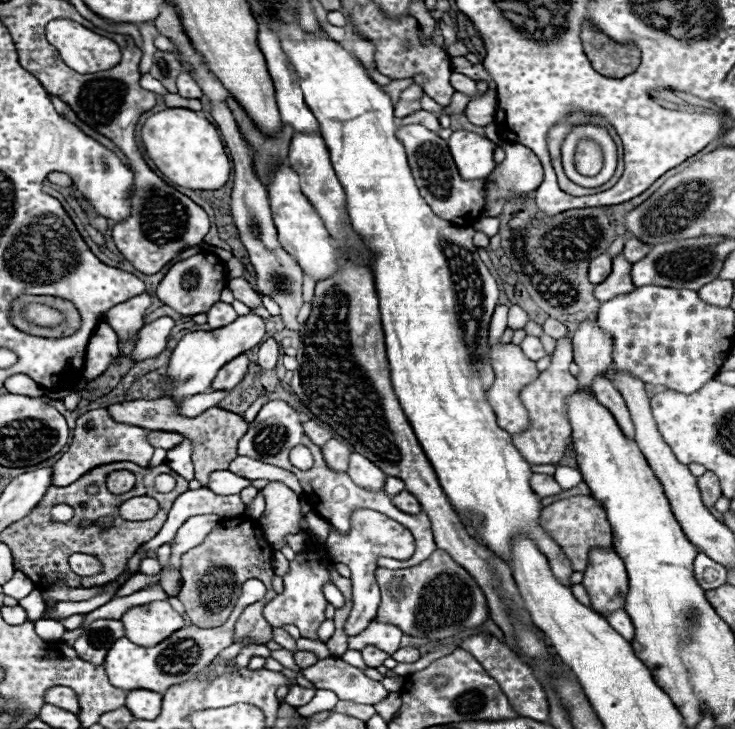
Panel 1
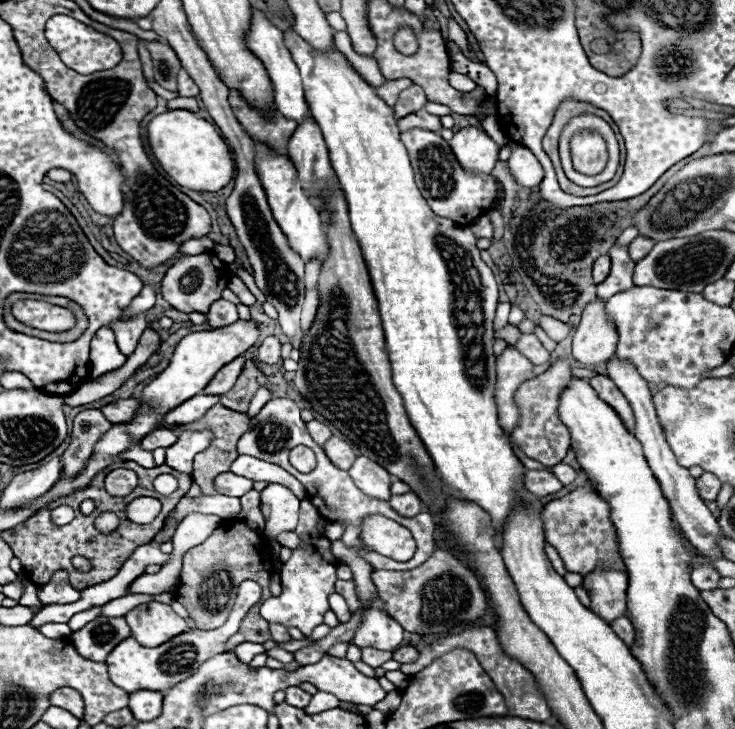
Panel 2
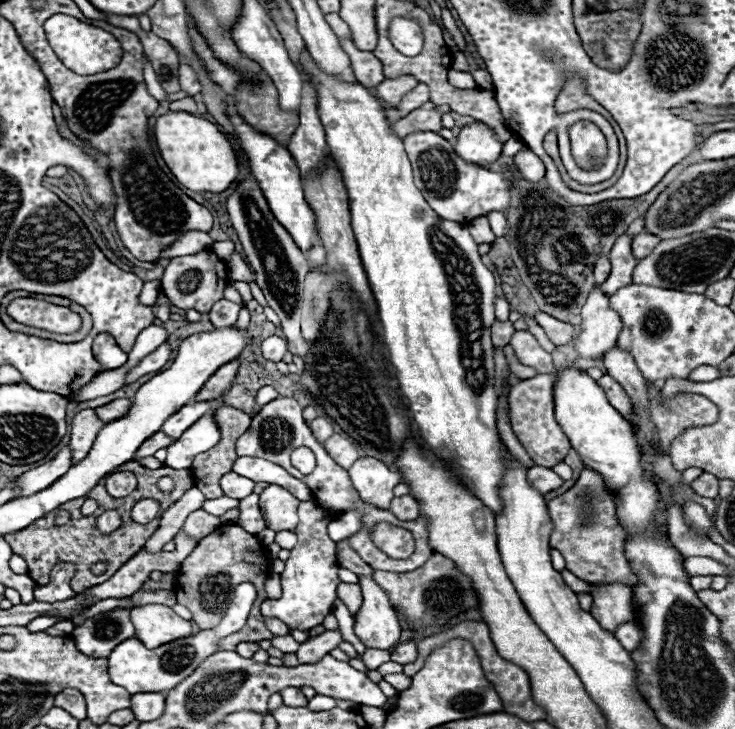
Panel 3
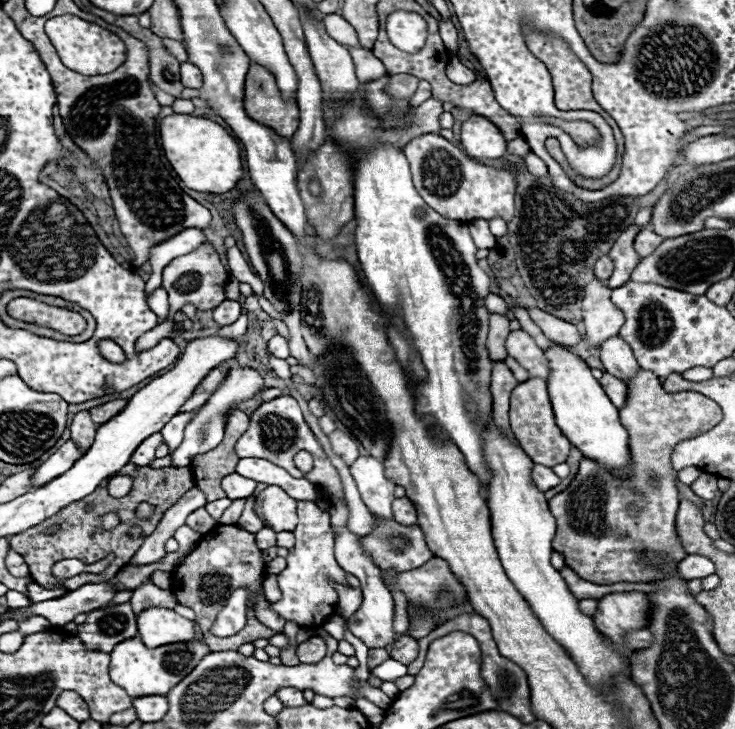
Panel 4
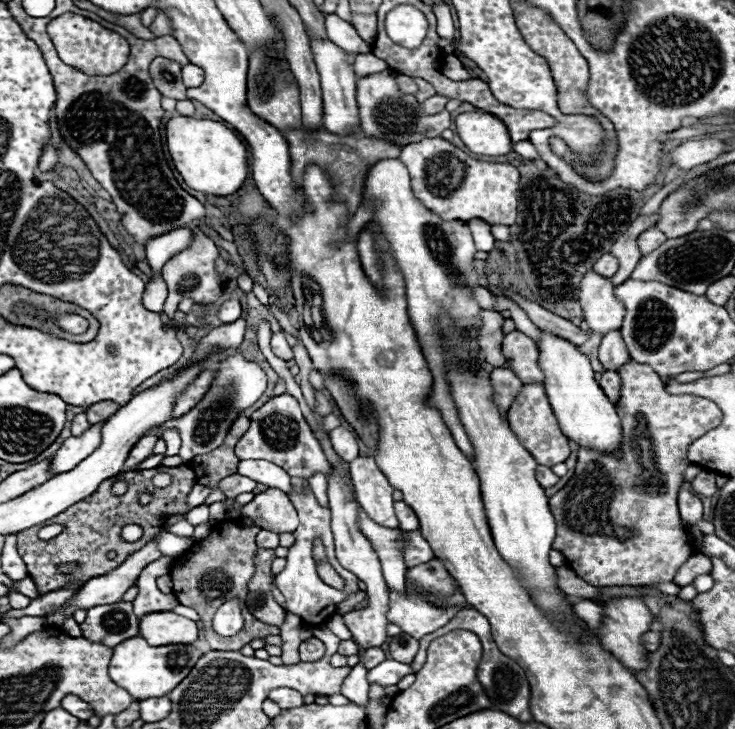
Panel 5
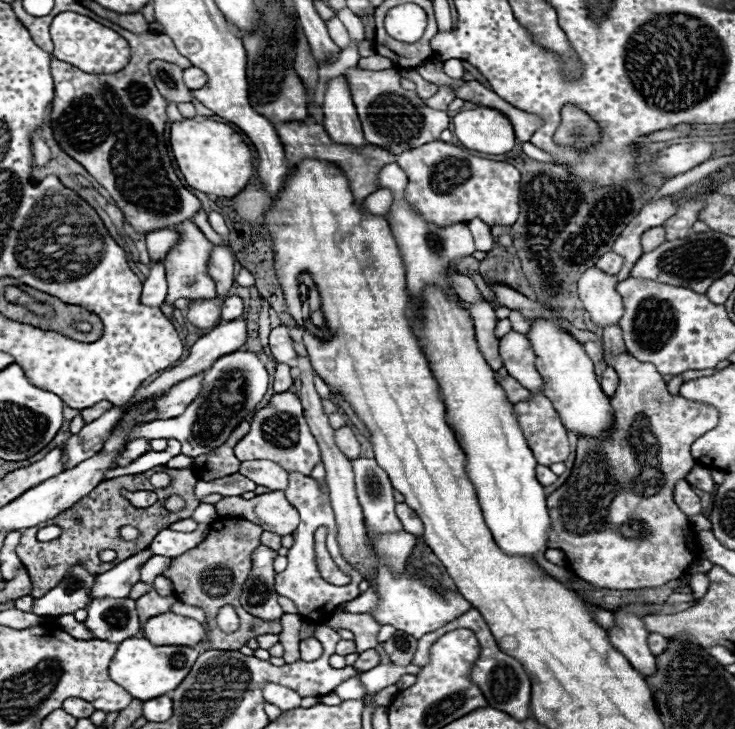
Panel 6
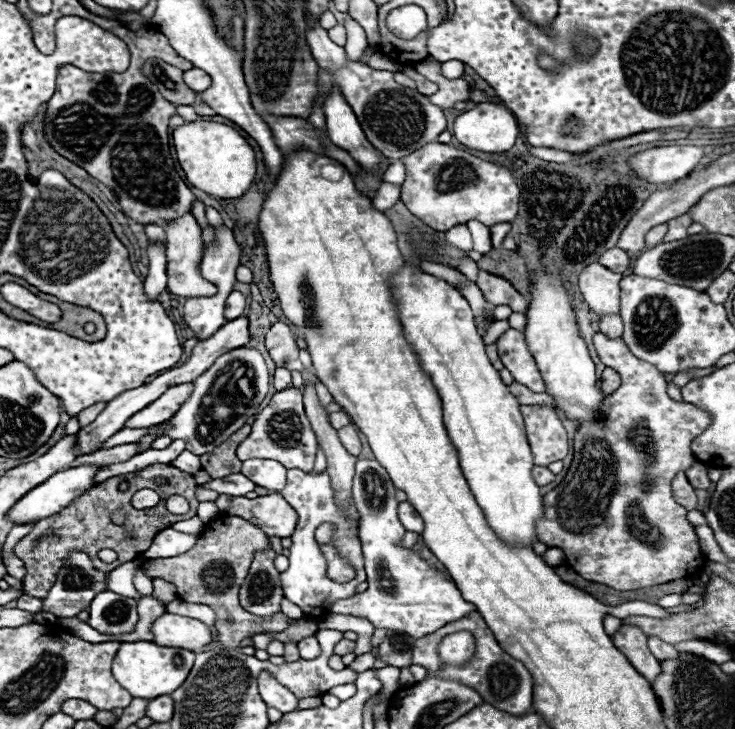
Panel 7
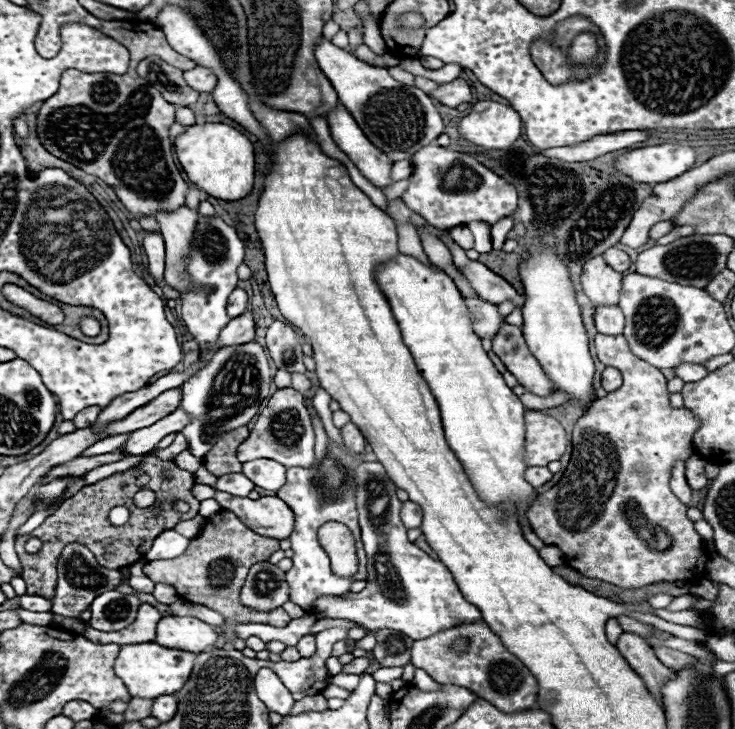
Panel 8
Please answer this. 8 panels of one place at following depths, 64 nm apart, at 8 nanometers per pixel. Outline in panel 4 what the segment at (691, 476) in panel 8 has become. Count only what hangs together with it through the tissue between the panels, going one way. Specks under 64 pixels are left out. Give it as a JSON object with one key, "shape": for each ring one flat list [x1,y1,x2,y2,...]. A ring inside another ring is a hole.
{"shape":[[702,472,702,474,700,474,700,478,692,482,692,486,690,486,690,488,692,488,700,498,704,498,704,500,712,500,712,498,716,496,716,492,718,492,716,480,718,480,718,478,716,478,714,474]]}

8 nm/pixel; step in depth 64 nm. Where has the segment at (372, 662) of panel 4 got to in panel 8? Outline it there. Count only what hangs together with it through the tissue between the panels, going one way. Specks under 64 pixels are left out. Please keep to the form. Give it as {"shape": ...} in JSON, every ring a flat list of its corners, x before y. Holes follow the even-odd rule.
{"shape":[[366,656,366,658,354,658,350,664,346,664,344,668,342,668,342,672,348,672,348,674,362,674,368,666,370,666,370,658]]}

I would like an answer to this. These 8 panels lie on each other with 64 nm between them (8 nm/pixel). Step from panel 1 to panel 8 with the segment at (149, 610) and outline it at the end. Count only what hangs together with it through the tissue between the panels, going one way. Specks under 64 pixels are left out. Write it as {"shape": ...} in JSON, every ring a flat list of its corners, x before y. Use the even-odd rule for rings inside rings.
{"shape":[[166,616,158,622,156,632,156,644,176,648,176,650,188,650,194,654,210,650,218,640,216,630,190,616]]}

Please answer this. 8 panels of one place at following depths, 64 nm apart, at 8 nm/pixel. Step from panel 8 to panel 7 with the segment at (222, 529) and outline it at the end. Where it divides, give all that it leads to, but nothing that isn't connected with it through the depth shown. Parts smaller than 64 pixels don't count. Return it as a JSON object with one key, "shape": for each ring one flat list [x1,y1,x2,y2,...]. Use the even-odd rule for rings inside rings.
{"shape":[[216,516,212,522,206,524,204,532,200,534,200,538,196,540,196,544,174,558,156,558,148,568,146,574,154,580,154,578,162,578,170,584,176,586,178,596,184,602,192,602,192,604,206,604,216,612,216,630,218,630,218,642,224,648,238,648,242,638,252,638,254,634,262,632,262,630,286,630,288,622,278,622,278,618,282,620,282,614,276,616,256,616,246,612,244,608,240,608,238,604,238,590,240,584,244,582,250,564,254,560,256,552,262,550,272,550,272,544,268,540,268,536,264,532,260,532,260,528,248,524,246,520,238,518,238,516]]}

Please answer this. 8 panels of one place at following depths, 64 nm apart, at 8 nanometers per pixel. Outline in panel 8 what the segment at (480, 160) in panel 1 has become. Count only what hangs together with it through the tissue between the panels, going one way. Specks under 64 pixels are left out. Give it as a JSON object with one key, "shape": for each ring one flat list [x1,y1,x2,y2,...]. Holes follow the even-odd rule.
{"shape":[[476,102,460,122,460,134,484,148,508,148,522,132,520,116,514,108,500,102]]}

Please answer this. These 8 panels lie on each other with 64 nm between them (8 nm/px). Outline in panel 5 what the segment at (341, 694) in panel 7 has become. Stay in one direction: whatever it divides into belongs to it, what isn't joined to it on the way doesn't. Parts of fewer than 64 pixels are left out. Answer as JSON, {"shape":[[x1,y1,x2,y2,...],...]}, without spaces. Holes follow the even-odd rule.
{"shape":[[356,664,350,672,350,676,344,680,340,694,346,696,350,702,356,702,360,706,368,704,368,682,366,682,366,668,362,664]]}

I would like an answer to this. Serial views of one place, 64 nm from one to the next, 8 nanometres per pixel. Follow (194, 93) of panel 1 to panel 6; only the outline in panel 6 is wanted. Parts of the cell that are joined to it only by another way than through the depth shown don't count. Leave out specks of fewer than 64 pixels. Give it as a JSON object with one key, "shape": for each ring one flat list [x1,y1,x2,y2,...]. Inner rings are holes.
{"shape":[[196,66,184,70,184,84,186,84,190,90,200,90,200,88,206,84,206,80,208,80,206,74,204,74,200,68,196,68]]}

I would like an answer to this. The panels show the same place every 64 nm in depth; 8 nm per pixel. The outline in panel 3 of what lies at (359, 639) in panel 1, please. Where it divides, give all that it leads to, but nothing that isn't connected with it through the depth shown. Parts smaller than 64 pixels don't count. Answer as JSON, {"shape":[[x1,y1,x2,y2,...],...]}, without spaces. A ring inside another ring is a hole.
{"shape":[[340,540,340,542,336,542,336,544,338,544,338,546,336,546,336,548,338,548,338,550,336,550,336,554,338,554,338,564,340,564,342,568,352,570,352,572,360,578,360,588,362,588,362,594,364,594,364,604,362,604,362,608,354,614,354,620,356,620,356,622,354,622,354,632,356,632,356,636,360,638,360,642,362,642,366,648,388,650,388,648,396,646,396,644,400,642,400,626,398,626,398,620,396,620,396,612,394,612,394,608,392,608,392,604,390,604,390,600,388,600,388,594,374,582,374,578,372,578,374,570,368,568,368,564,364,564,364,560,360,560,358,552,350,548,348,540]]}

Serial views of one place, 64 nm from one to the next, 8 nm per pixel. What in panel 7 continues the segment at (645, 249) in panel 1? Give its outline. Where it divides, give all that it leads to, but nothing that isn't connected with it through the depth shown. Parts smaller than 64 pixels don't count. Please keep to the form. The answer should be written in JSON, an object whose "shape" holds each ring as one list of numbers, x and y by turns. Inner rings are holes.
{"shape":[[662,224,662,226,656,226,656,228,652,228,652,230,650,230,648,234,646,234,646,246,648,246,648,248,652,248,652,246,660,244,666,232,668,232,668,226,666,226,666,224]]}

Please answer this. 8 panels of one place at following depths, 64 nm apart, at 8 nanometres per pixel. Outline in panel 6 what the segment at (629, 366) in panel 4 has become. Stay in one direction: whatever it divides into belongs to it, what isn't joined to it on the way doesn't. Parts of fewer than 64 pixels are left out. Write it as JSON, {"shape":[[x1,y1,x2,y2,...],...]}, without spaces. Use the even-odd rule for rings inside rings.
{"shape":[[610,324,604,328,604,354,618,354,624,352,624,340,622,340,622,328,618,324]]}

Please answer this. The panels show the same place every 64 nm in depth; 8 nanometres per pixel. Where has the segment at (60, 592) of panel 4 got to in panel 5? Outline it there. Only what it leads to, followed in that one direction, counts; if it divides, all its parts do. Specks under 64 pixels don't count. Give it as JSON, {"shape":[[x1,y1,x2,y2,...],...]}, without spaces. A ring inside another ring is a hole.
{"shape":[[26,576,26,578,22,578,22,580,18,580,18,582,14,582,14,586,10,586,8,588,8,594,10,592,20,592,20,594,26,594,26,596,30,596,30,598,38,598,40,594,36,592,36,586,34,586,34,582]]}

